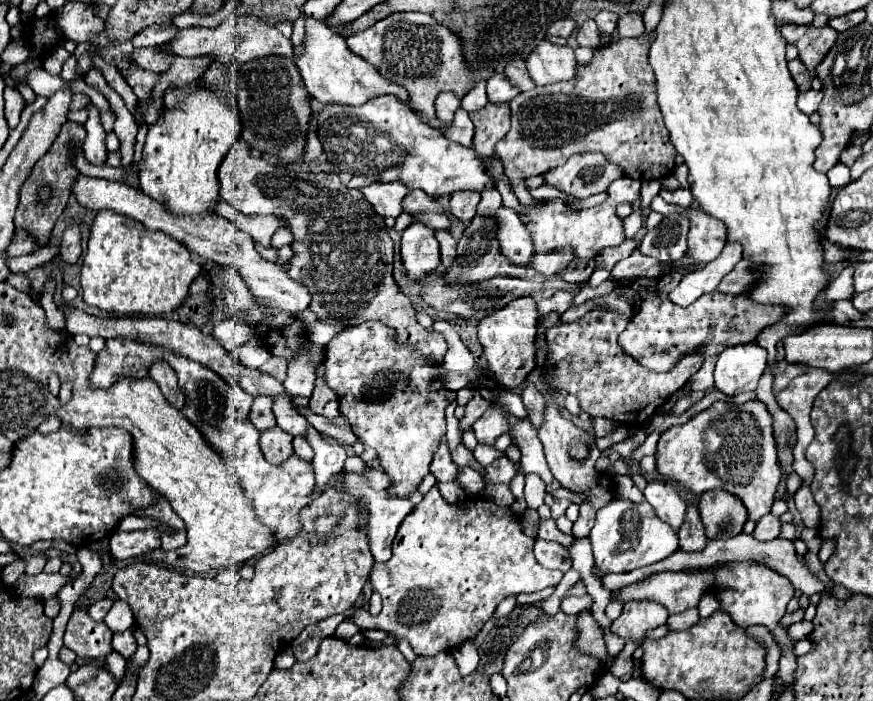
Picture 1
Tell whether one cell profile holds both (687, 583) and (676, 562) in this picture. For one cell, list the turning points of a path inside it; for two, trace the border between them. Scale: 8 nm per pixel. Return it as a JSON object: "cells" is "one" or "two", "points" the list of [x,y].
{"cells":"two","points":[[621,589],[635,584],[637,581],[649,577],[649,575],[660,572],[679,572],[710,568]]}

